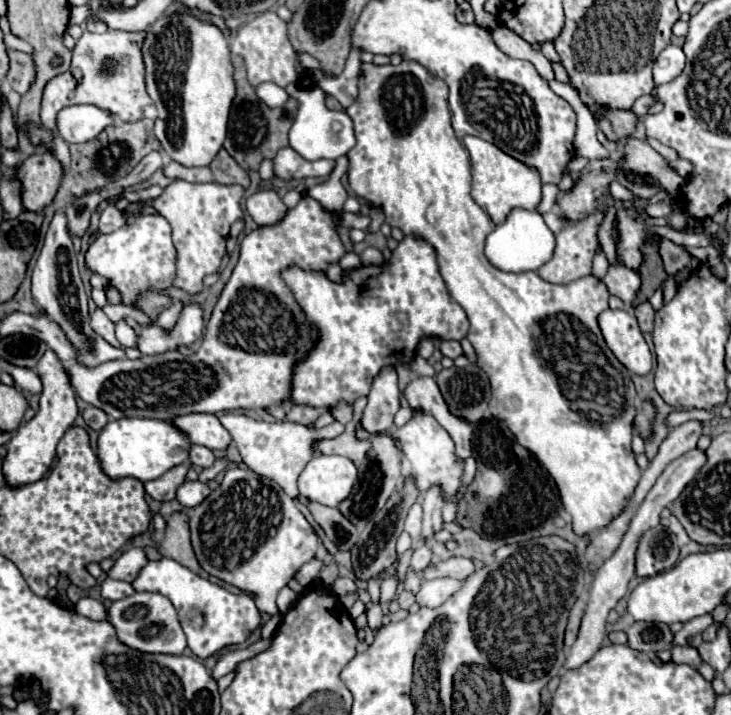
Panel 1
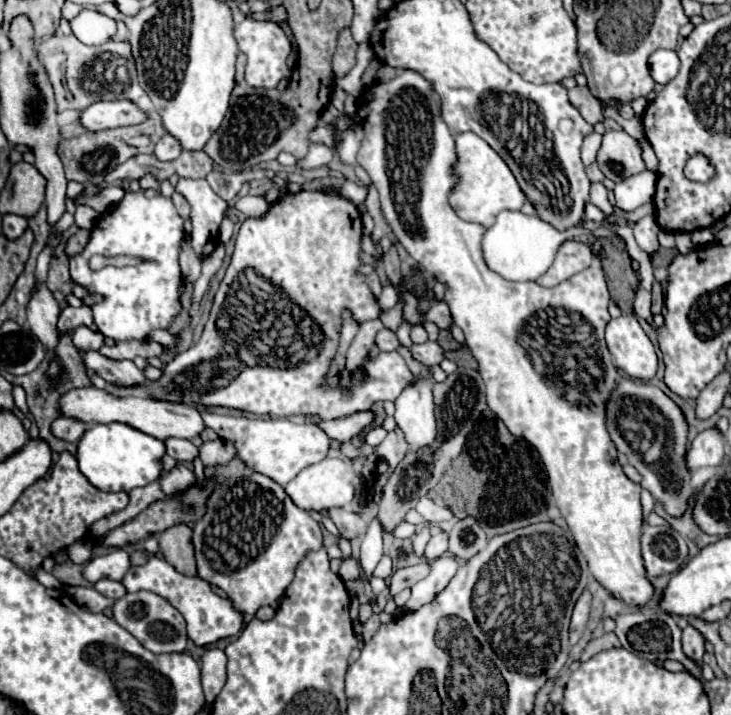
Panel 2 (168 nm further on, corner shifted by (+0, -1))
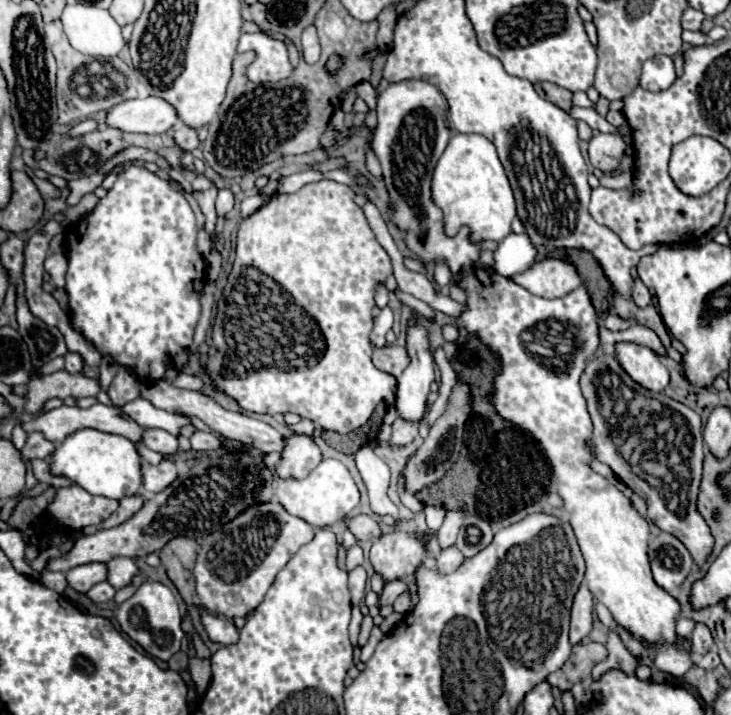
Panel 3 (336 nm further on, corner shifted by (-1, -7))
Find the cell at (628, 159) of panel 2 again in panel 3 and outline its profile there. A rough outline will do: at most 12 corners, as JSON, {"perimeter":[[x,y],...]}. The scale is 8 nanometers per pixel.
{"perimeter":[[616,133],[588,141],[590,163],[608,173],[620,163],[626,141]]}

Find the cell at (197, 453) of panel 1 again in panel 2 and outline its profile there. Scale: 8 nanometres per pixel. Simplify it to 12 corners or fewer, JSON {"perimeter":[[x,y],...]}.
{"perimeter":[[167,439],[167,455],[195,461],[199,449],[187,439]]}

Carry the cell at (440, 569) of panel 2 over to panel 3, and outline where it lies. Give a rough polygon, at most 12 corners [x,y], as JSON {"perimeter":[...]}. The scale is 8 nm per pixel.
{"perimeter":[[456,545],[442,549],[436,559],[440,573],[452,573],[466,557]]}

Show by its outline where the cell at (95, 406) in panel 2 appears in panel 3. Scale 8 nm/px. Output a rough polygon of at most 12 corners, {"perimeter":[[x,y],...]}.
{"perimeter":[[60,405],[22,423],[58,445],[76,429],[142,441],[142,427],[120,409]]}

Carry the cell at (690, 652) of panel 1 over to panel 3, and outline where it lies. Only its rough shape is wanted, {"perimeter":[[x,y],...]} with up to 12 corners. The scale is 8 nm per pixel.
{"perimeter":[[696,623],[692,653],[704,655],[714,647],[710,629]]}

